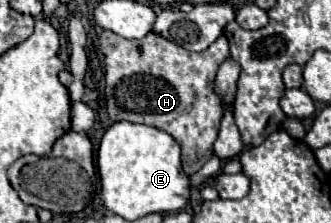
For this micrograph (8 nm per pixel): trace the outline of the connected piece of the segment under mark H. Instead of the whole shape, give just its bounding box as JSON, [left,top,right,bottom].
[99,32,229,176]

